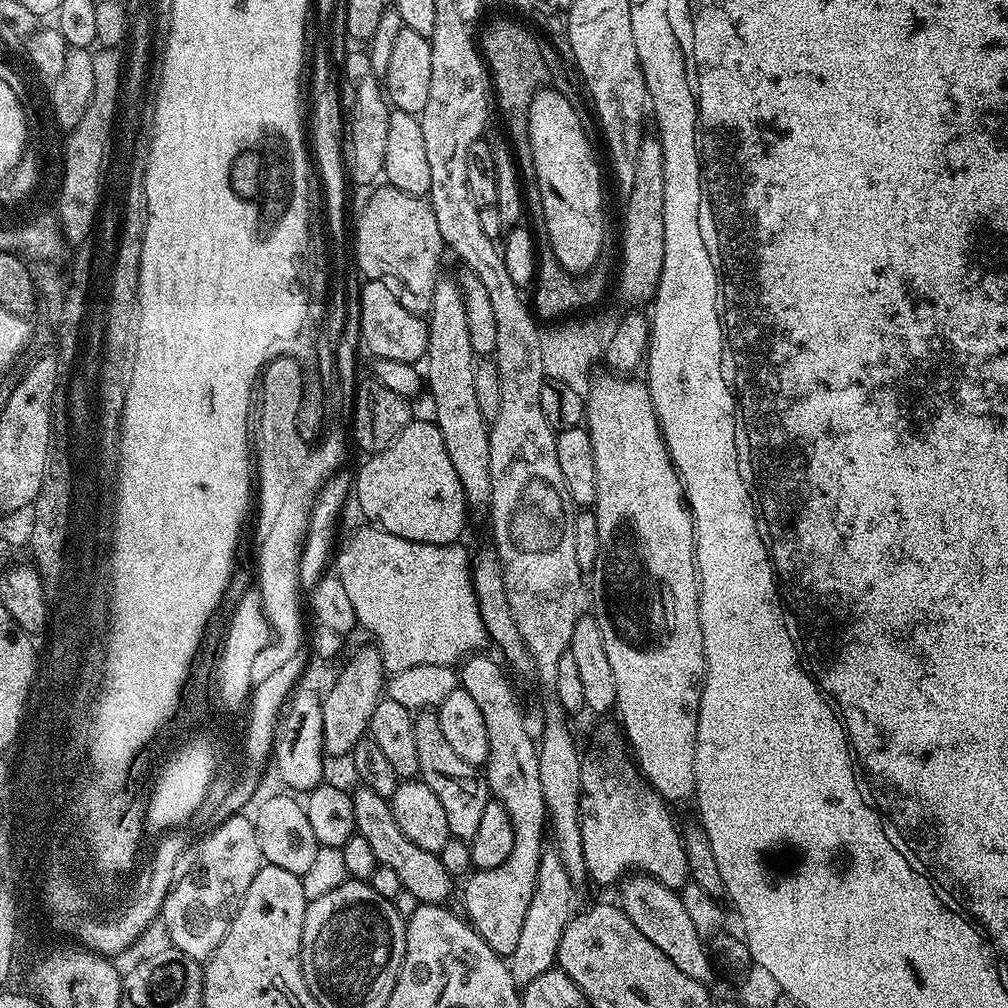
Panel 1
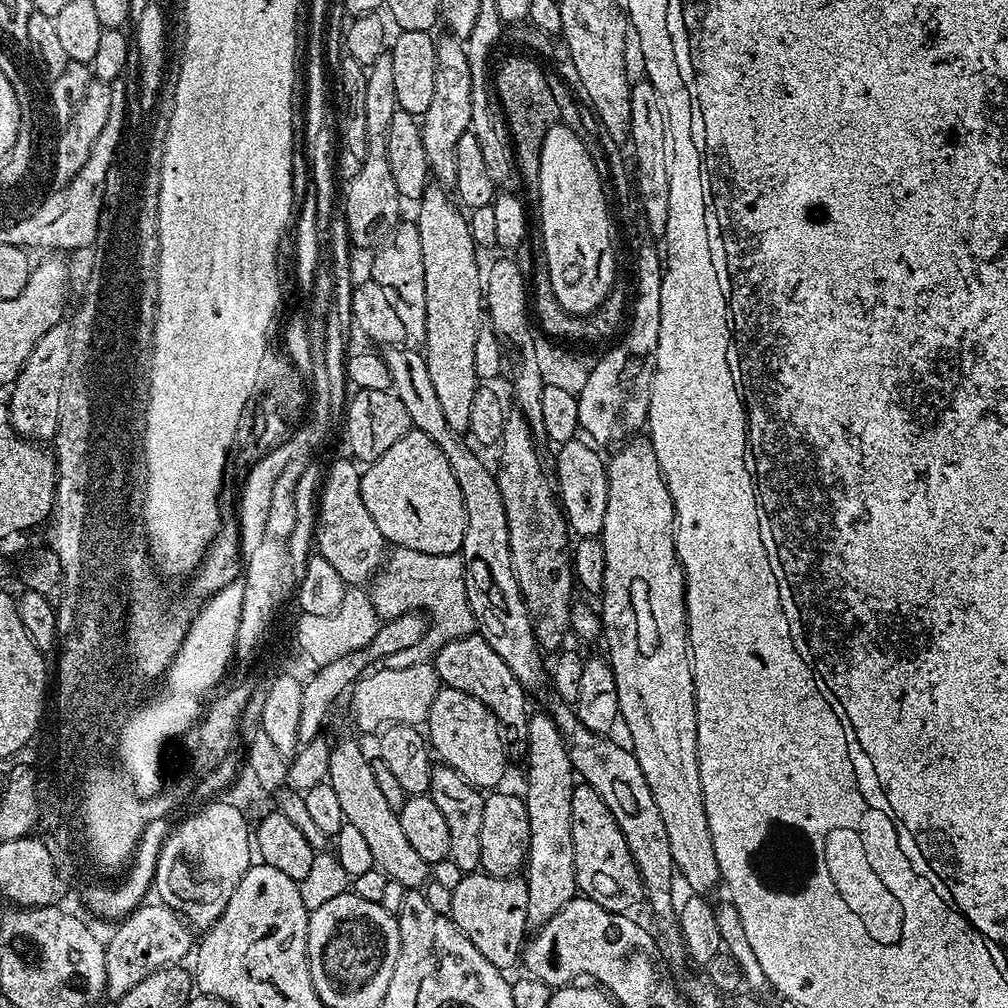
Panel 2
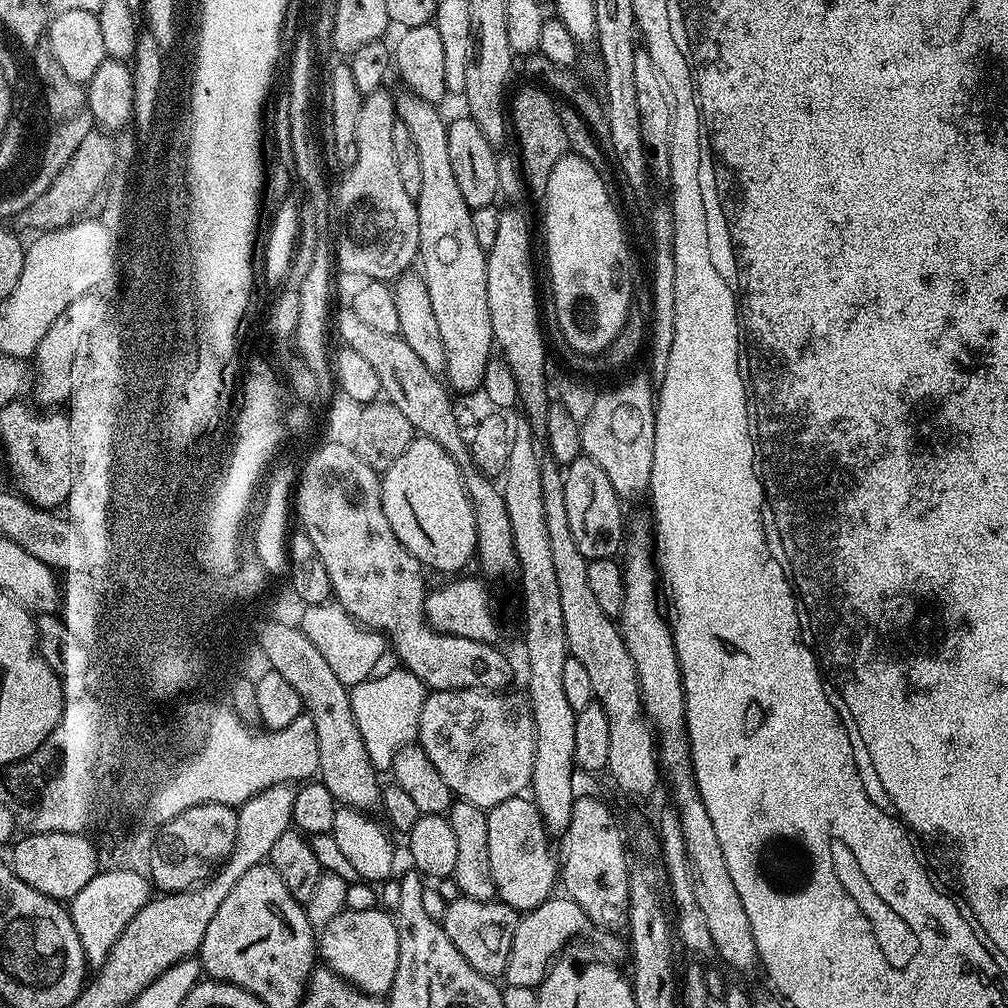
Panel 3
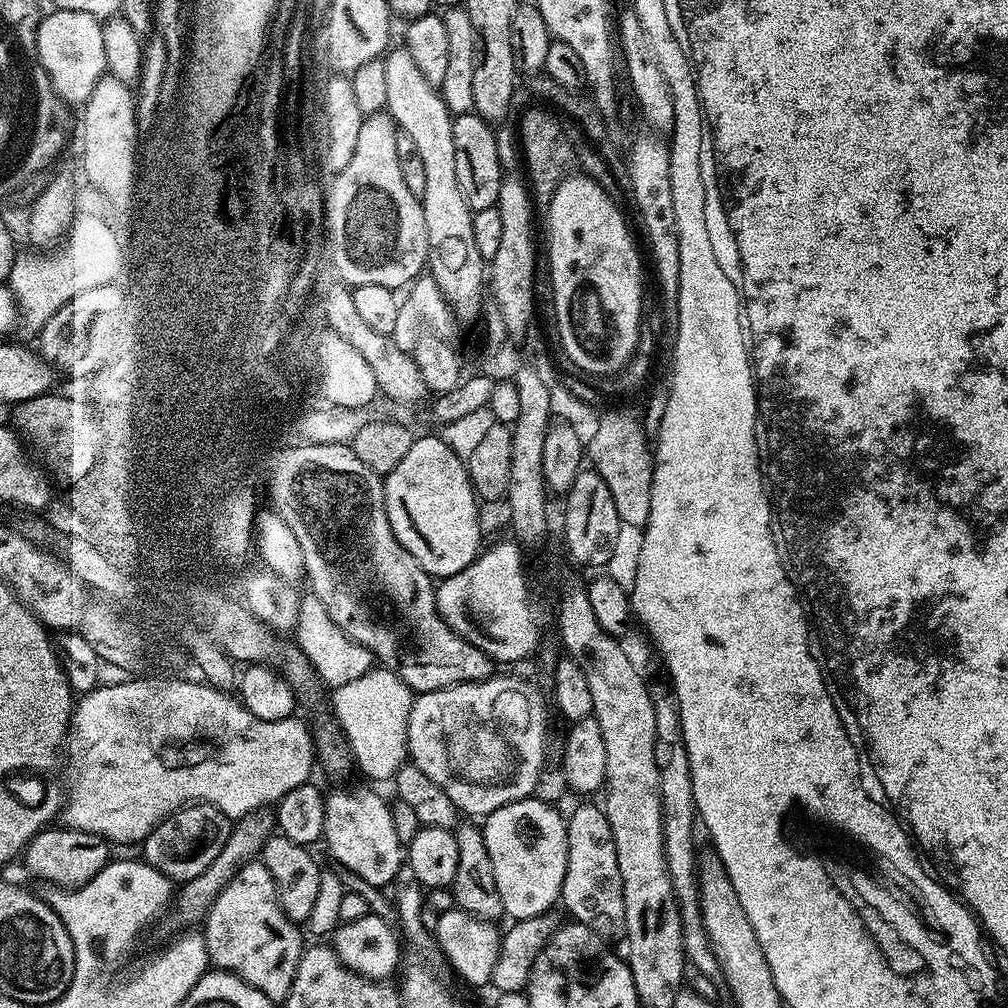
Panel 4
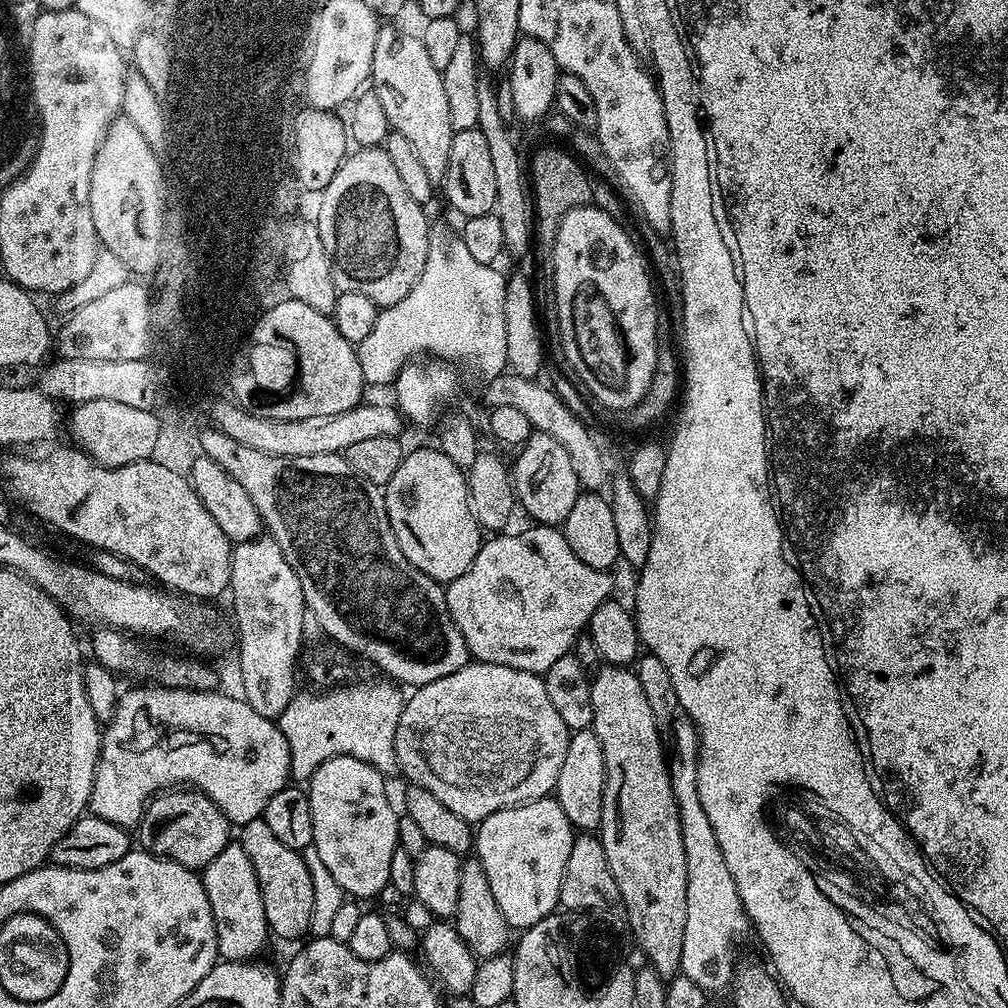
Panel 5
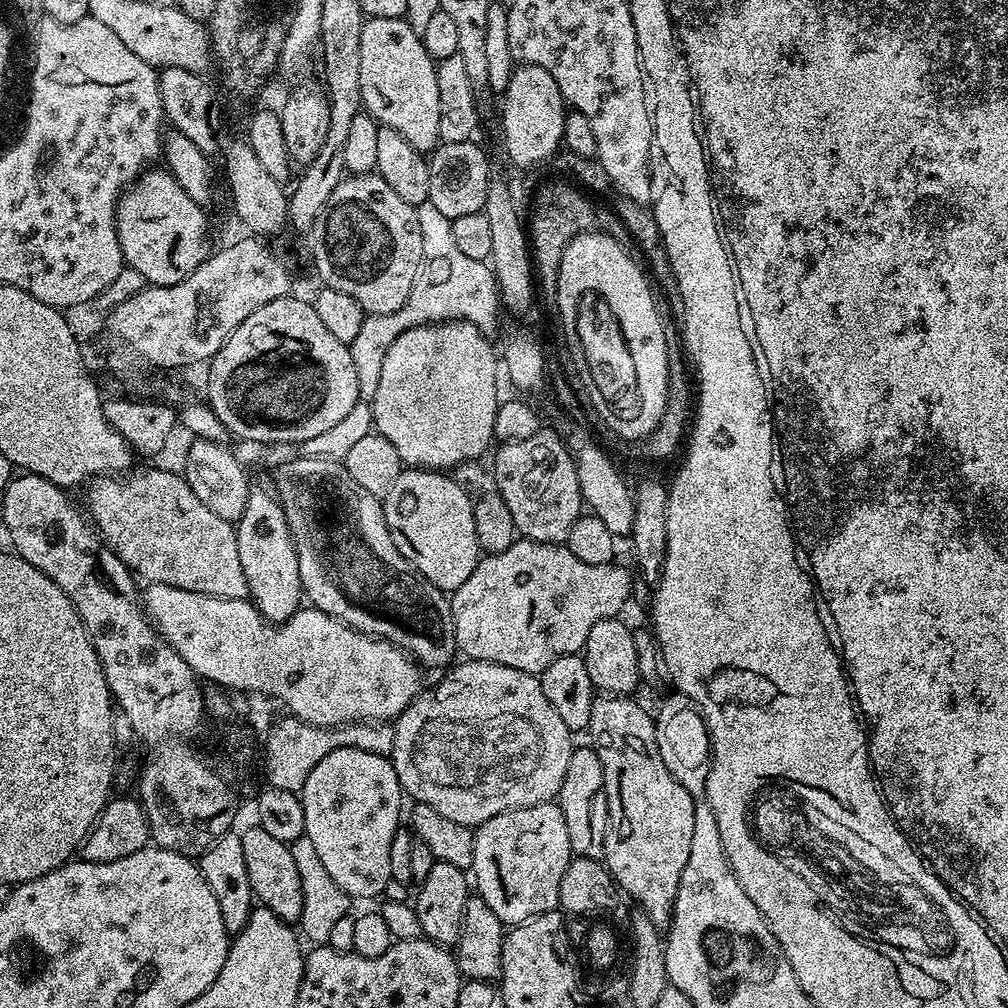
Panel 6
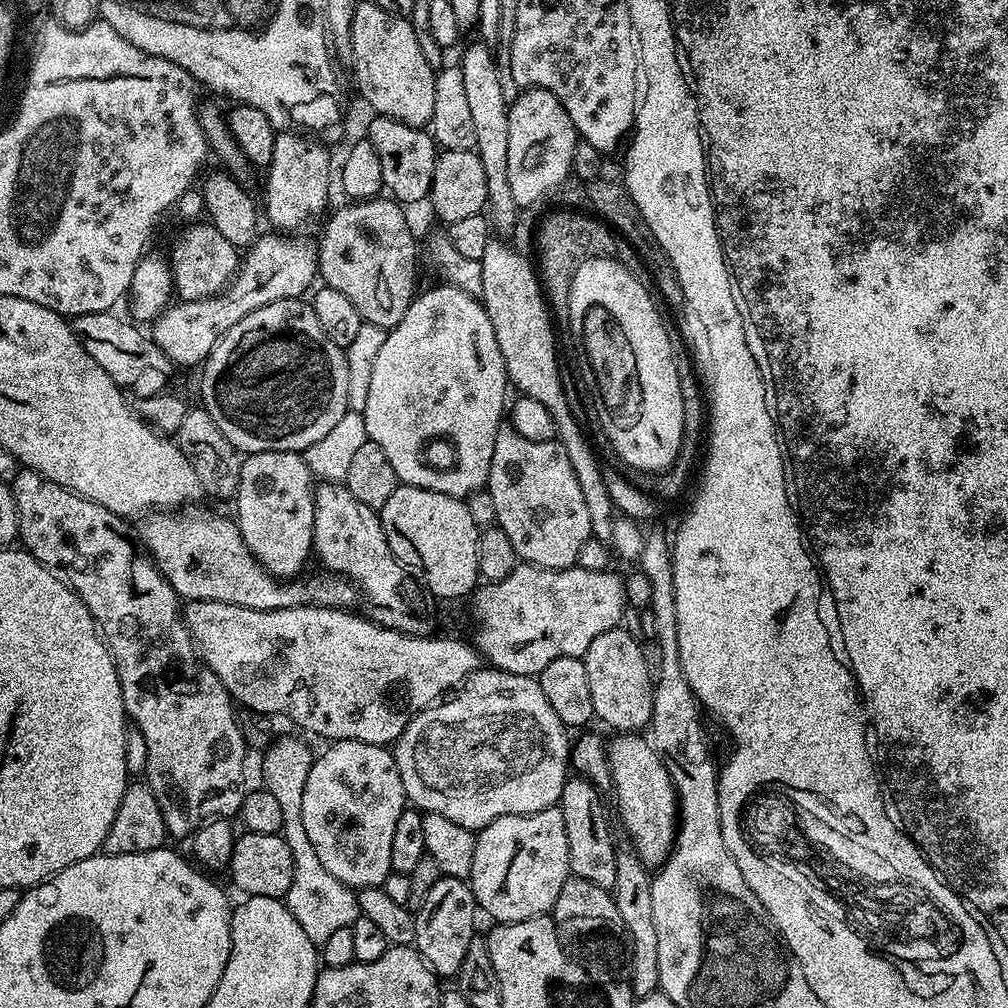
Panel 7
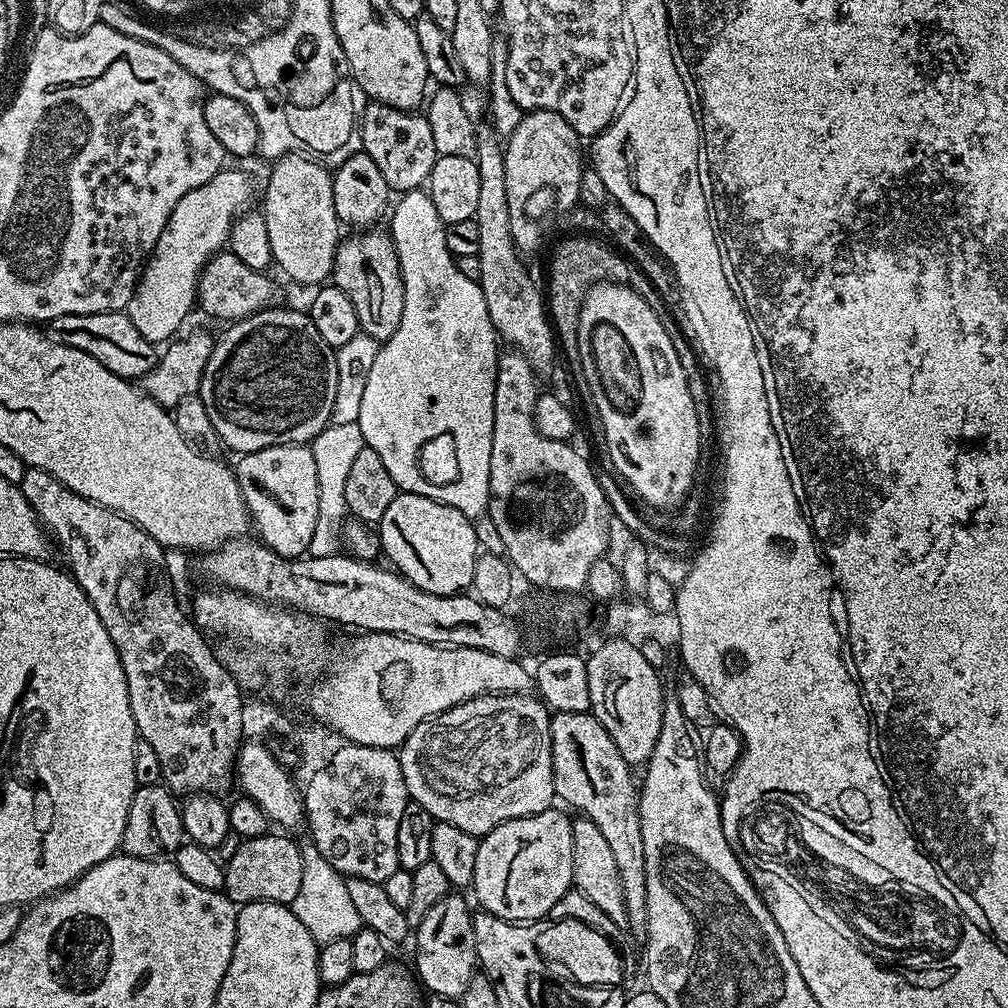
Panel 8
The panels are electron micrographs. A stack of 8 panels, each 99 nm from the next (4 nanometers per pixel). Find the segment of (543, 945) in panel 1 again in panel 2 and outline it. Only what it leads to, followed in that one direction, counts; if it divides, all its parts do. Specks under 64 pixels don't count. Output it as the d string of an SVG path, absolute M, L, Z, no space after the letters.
M533 711L528 717L528 785L522 789L526 814L530 818L530 846L526 861L528 923L539 930L578 895L574 866L574 830L570 802L578 777L568 753L568 743L547 711Z

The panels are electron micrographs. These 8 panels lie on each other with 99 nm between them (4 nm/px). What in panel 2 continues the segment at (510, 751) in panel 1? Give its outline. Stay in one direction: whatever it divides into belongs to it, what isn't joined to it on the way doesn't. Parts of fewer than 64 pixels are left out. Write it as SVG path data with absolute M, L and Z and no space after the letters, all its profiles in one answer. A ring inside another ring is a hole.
M473 634L445 644L434 657L434 667L443 687L462 690L462 694L478 698L478 702L486 705L505 729L513 728L520 734L527 733L530 715L529 693L524 691L518 678L514 678L510 666L506 666L506 662L502 662L502 658L498 658L494 650L490 650L483 636ZM466 874L450 893L450 900L452 921L488 961L494 962L494 966L501 970L509 970L521 963L526 937L530 932L528 886L523 879L516 876L494 878L487 874Z

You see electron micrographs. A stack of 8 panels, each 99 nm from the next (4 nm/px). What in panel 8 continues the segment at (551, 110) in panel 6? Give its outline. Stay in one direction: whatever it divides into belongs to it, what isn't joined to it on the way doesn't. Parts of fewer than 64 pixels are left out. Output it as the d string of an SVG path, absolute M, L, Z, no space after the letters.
M550 110L524 112L514 132L506 137L506 202L510 210L510 234L521 253L532 252L544 240L544 231L563 212L577 207L579 182L586 169L586 156L580 153L582 138L562 118Z

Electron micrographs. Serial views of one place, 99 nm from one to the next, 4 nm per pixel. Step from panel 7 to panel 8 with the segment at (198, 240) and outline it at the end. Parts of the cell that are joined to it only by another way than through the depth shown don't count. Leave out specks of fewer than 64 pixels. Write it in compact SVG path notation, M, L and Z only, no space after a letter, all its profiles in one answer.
M221 250L208 261L200 271L200 281L196 287L196 304L208 316L216 320L235 322L273 307L276 300L276 284L268 274L258 270L250 270L242 258L238 258L231 250Z

